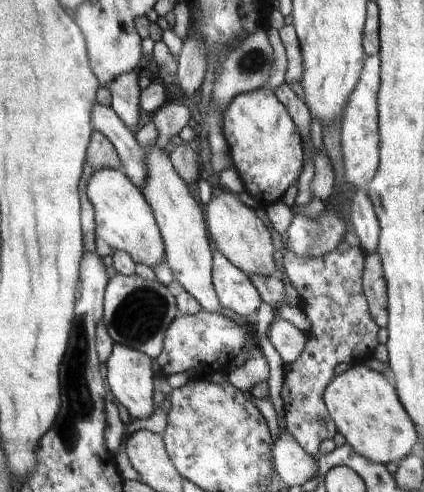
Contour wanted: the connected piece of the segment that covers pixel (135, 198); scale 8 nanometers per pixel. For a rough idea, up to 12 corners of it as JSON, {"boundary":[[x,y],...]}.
{"boundary":[[124,169],[88,185],[98,252],[154,268],[163,237]]}

